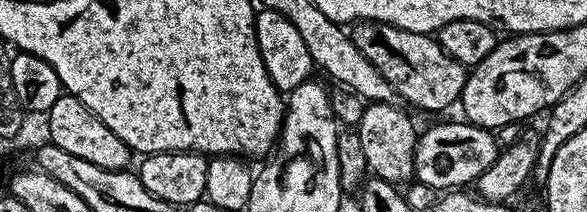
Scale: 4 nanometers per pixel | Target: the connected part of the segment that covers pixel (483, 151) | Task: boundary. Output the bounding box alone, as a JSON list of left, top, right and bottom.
[414,122,498,193]

